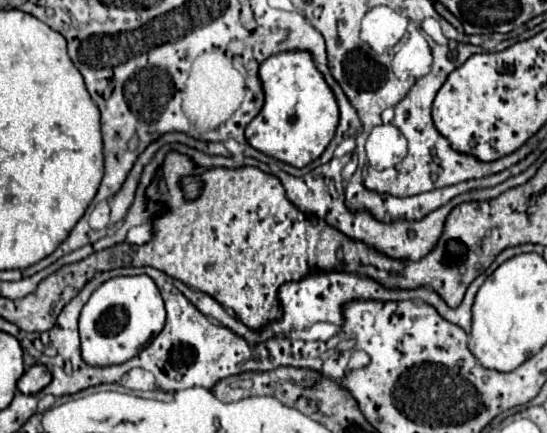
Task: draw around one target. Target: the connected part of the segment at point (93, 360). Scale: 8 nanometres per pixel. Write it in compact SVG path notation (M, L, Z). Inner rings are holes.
M120 276L104 282L84 304L80 314L82 360L90 366L114 366L134 358L164 328L164 302L152 278Z

